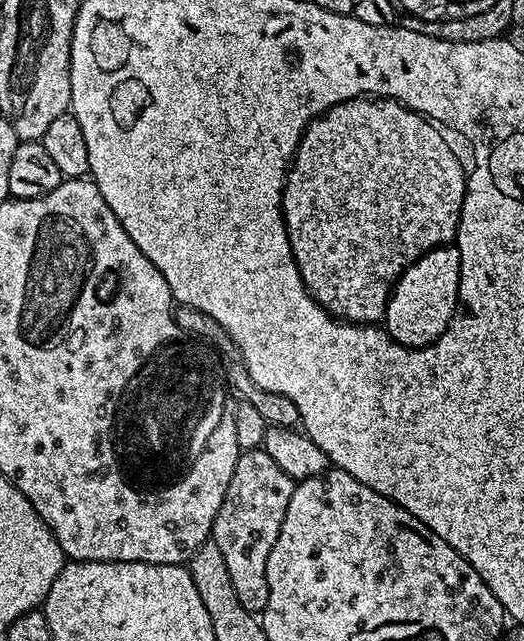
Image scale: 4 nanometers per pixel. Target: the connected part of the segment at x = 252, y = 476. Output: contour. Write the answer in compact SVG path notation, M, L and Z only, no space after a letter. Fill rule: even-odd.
M263 447L241 451L230 486L226 486L226 498L214 518L211 539L222 550L230 582L238 602L253 614L263 613L270 598L270 586L266 582L266 562L274 542L278 542L278 530L286 518L286 506L294 494L296 484L277 466L274 458L264 452Z

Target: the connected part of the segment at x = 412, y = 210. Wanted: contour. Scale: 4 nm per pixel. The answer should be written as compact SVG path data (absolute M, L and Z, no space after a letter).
M357 98L336 104L322 115L311 120L302 134L300 145L292 158L288 176L284 180L284 197L280 200L280 210L284 213L284 225L288 231L288 246L300 271L300 283L308 289L326 311L333 316L354 324L371 324L383 321L389 296L396 281L415 260L441 245L451 245L456 239L456 228L460 225L460 211L464 201L466 168L460 165L454 149L448 145L445 133L426 116L421 116L412 108L407 108L399 100L387 98Z

